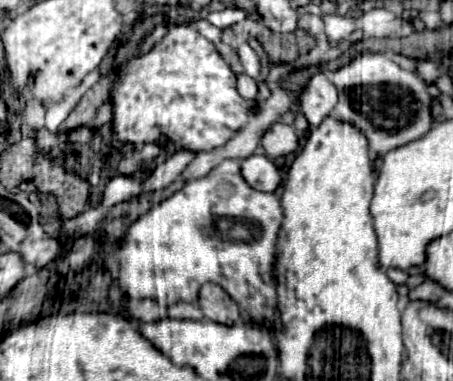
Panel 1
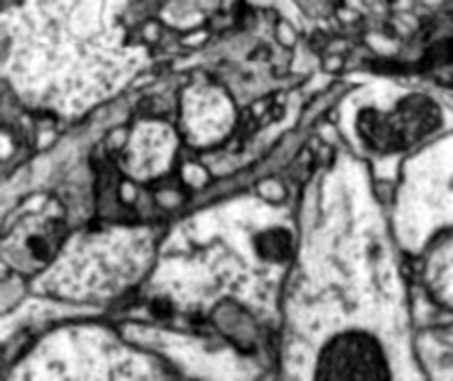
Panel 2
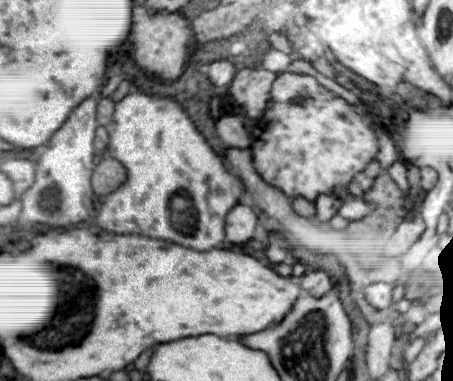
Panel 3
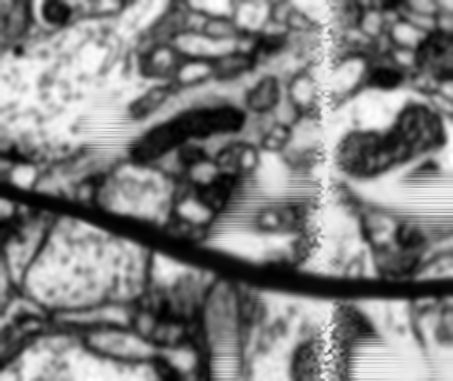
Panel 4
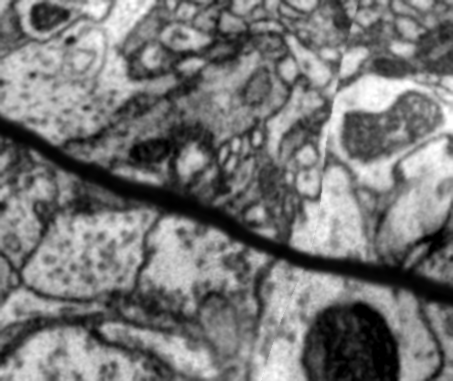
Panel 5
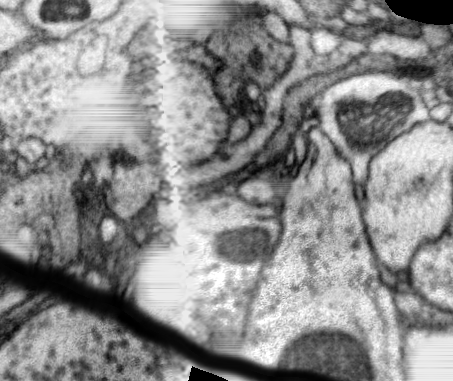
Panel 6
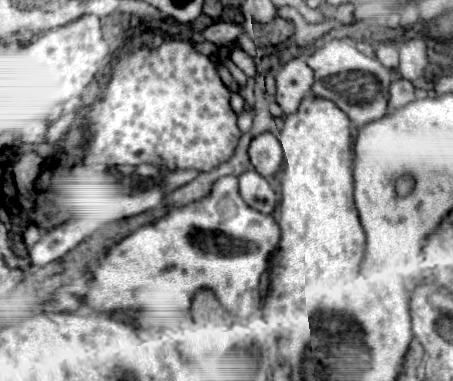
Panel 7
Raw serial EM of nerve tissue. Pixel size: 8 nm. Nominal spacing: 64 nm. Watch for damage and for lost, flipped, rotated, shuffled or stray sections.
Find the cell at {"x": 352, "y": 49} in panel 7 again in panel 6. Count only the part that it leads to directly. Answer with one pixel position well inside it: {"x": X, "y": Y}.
{"x": 367, "y": 114}

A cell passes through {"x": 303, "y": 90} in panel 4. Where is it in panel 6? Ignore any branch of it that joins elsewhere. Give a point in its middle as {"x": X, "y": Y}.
{"x": 273, "y": 24}

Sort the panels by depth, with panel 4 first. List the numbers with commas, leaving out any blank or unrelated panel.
4, 5, 2, 6, 3, 1, 7

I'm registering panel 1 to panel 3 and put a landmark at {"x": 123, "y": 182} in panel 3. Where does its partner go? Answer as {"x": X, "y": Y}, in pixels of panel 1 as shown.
{"x": 222, "y": 291}

